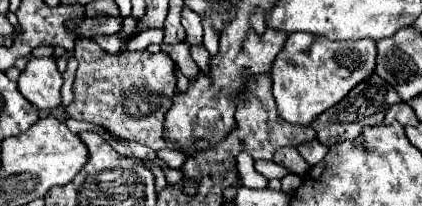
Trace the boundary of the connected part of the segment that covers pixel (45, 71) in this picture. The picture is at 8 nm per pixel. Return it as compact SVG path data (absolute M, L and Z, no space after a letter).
M31 57L17 83L21 95L39 111L51 111L61 105L63 77L53 57Z

